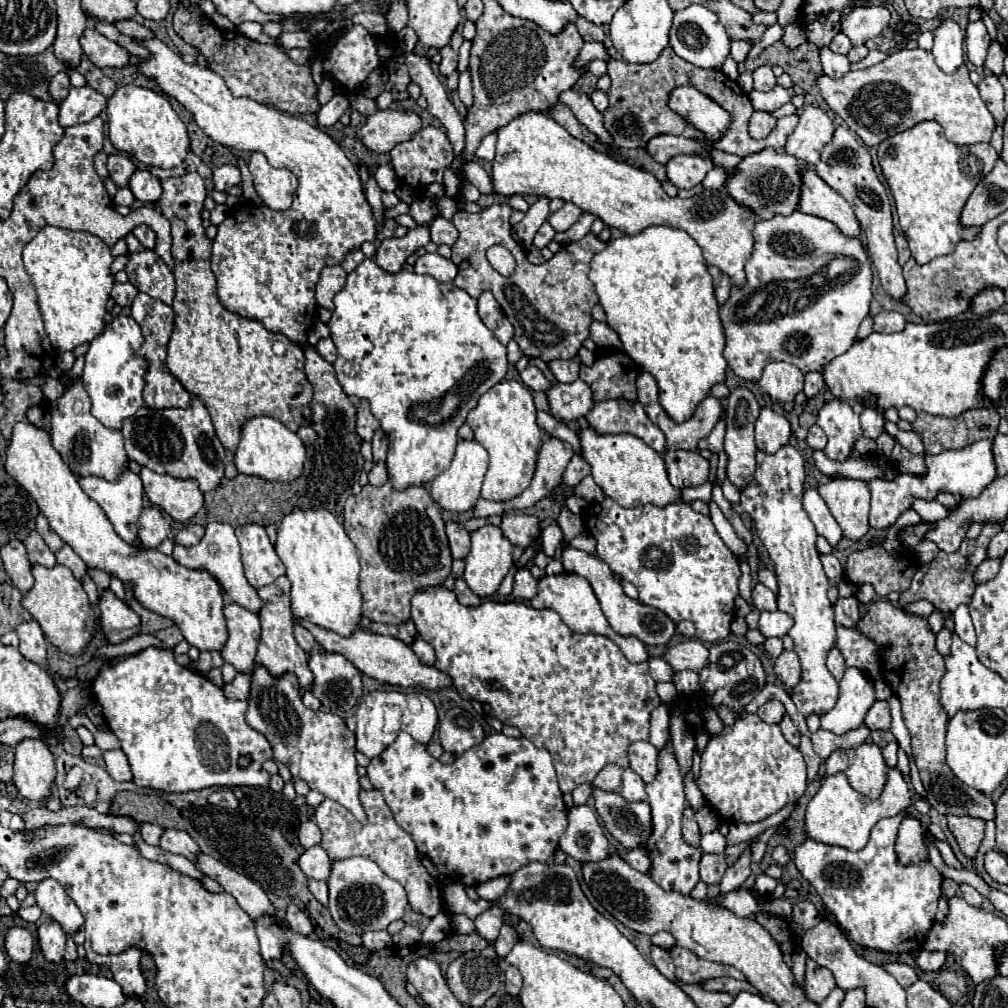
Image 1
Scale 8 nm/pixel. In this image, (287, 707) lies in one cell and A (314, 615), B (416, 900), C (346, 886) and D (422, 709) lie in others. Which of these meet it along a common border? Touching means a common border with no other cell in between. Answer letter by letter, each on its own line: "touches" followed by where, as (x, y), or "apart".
A: apart
B: touches (350, 811)
C: apart
D: touches (355, 740)

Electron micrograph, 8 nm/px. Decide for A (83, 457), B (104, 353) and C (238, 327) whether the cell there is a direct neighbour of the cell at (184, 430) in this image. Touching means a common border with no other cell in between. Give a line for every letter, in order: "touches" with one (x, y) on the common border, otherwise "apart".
A: touches (124, 447)
B: touches (129, 416)
C: touches (212, 423)

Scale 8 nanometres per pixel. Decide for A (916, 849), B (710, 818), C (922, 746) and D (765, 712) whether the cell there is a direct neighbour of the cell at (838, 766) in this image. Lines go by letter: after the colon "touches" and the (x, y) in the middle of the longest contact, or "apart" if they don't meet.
A: apart
B: apart
C: apart
D: apart

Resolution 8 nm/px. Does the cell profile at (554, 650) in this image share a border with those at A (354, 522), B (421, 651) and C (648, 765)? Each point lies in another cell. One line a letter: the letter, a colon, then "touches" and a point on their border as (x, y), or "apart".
A: touches (416, 593)
B: touches (432, 647)
C: touches (628, 747)

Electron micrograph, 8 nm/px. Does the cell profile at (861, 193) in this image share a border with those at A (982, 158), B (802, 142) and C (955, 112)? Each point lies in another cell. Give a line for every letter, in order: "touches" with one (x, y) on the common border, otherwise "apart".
A: touches (891, 202)
B: touches (824, 145)
C: touches (855, 134)

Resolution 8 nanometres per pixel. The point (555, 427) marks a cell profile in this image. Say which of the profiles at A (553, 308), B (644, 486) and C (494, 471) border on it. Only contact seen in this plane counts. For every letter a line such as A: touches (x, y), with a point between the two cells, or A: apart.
A: apart
B: touches (580, 442)
C: touches (537, 422)

